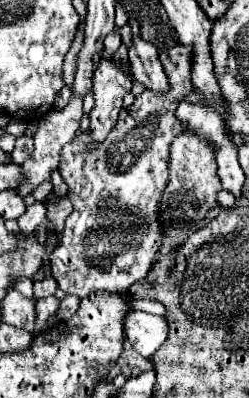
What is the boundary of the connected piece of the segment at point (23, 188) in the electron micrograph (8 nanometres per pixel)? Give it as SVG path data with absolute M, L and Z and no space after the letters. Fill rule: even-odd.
M74 96L70 98L68 106L62 108L62 110L52 110L48 112L48 116L44 116L40 120L40 128L38 132L34 134L34 150L32 154L28 156L28 160L22 164L24 166L24 172L26 172L26 182L22 182L18 186L18 194L22 196L28 196L38 184L42 184L44 180L50 180L50 172L54 168L58 168L58 160L60 160L60 150L64 144L72 142L78 126L80 126L80 120L82 120L82 100L74 100Z

